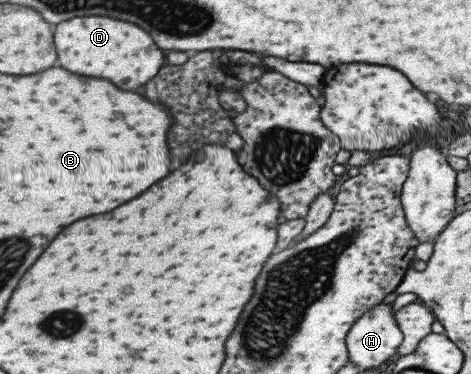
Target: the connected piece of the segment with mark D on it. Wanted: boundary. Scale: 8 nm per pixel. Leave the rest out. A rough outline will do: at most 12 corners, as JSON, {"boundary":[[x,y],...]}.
{"boundary":[[112,17],[56,25],[60,67],[124,91],[166,61],[144,29]]}

